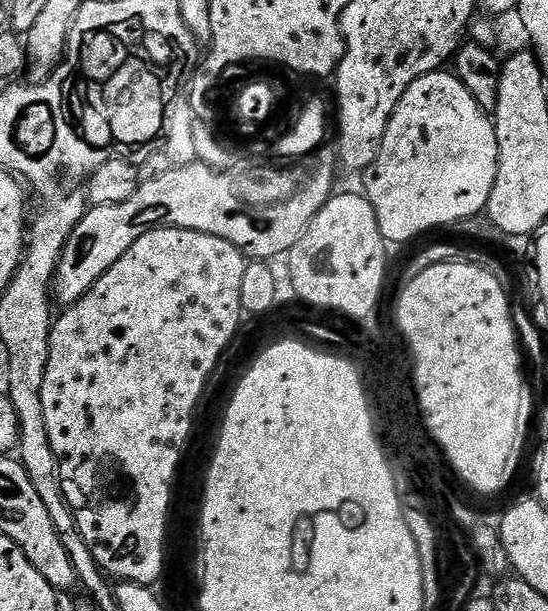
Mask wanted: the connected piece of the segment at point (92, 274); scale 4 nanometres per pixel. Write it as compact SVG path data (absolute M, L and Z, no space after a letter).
M319 148L297 163L286 163L283 169L278 165L239 165L239 163L234 163L229 168L219 171L200 160L196 160L188 166L166 167L166 170L159 177L150 177L147 181L145 178L139 184L138 190L132 195L132 199L124 199L124 203L116 203L115 205L96 205L87 208L86 214L78 220L77 227L72 231L68 243L62 248L60 263L58 264L58 276L52 282L53 296L56 298L56 301L59 301L59 306L69 307L75 305L103 277L108 271L108 267L112 267L112 263L116 263L116 259L120 259L120 255L124 255L124 251L128 251L128 247L132 247L132 243L136 243L136 239L140 239L140 235L163 227L167 229L191 229L192 231L200 231L208 235L216 235L220 239L232 243L247 258L255 261L269 262L273 258L281 258L283 255L289 254L290 250L294 248L294 244L302 238L304 231L312 223L314 216L330 202L330 198L336 192L334 180L337 179L338 173L340 174L340 162L337 152L333 148L326 148Z

